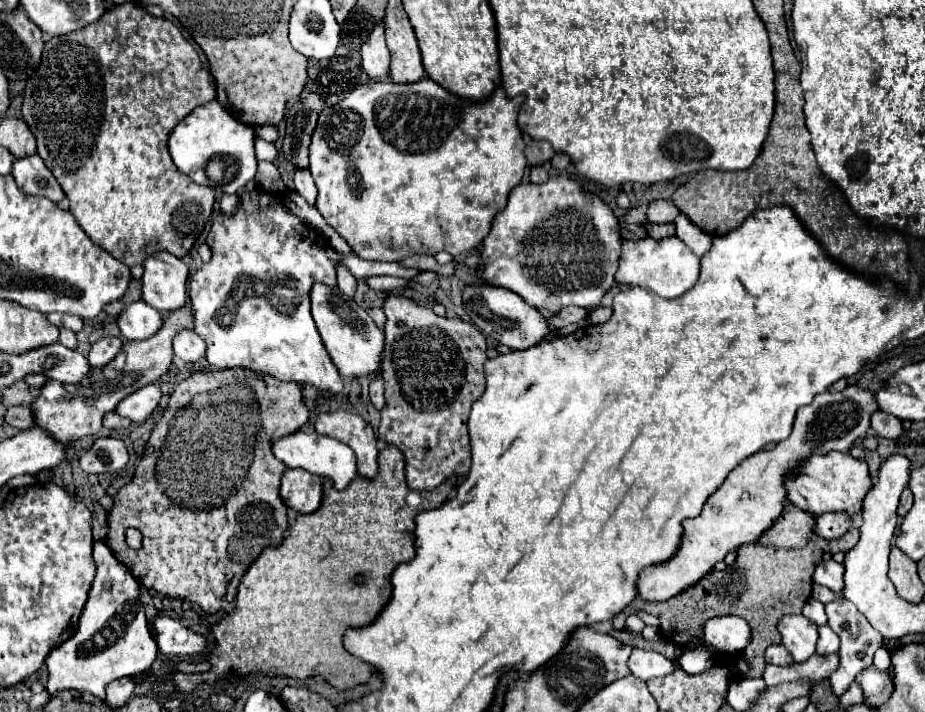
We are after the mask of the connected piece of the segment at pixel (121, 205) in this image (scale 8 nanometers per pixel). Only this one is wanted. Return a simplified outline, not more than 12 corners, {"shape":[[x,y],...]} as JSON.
{"shape":[[138,2],[44,44],[22,118],[96,246],[184,258],[214,190],[168,134],[216,98]]}

